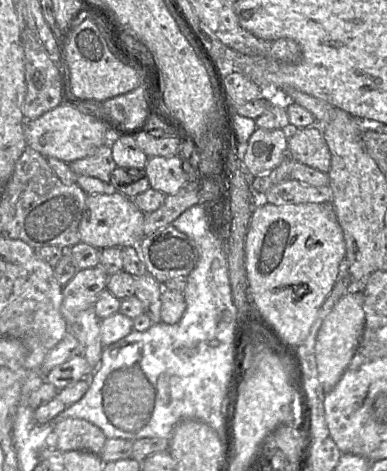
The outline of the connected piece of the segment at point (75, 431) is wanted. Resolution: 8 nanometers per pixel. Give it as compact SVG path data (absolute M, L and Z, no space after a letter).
M65 418L55 423L57 449L65 452L70 450L89 451L100 454L107 437L94 424L79 418Z

